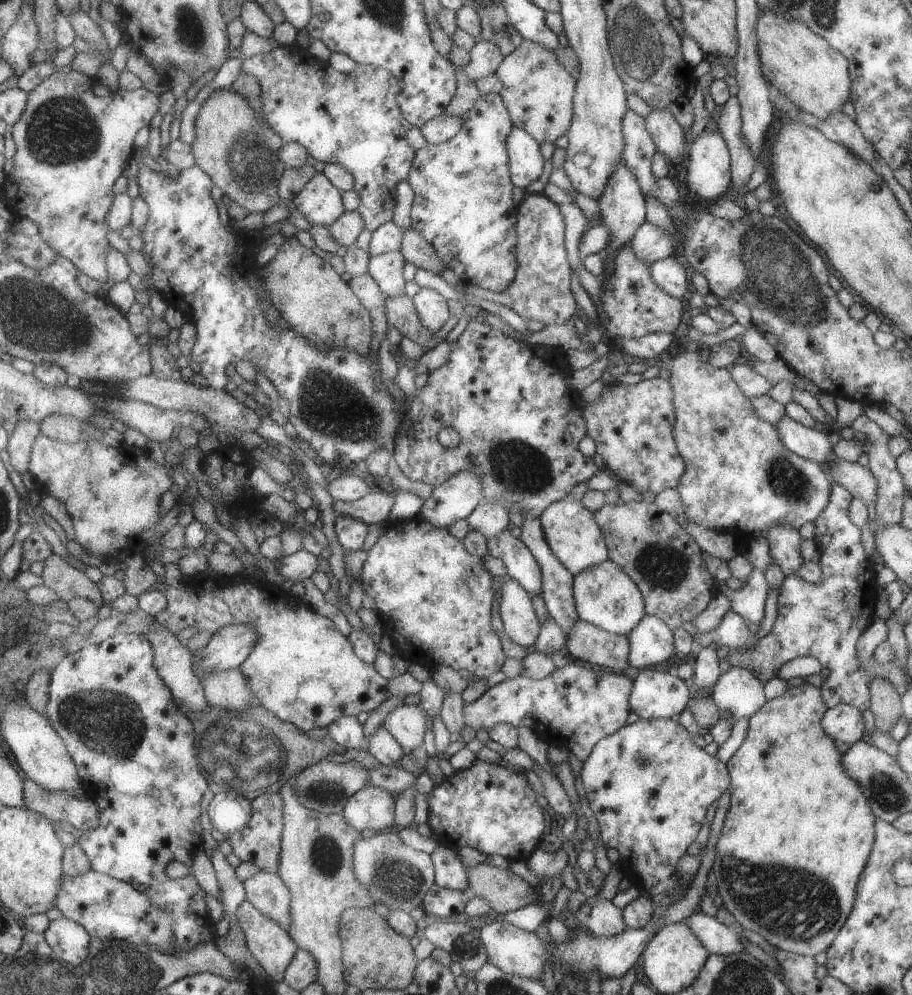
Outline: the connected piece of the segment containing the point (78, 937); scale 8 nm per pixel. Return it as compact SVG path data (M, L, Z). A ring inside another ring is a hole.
M65 916L55 919L44 932L57 956L73 966L82 965L90 953L91 933Z

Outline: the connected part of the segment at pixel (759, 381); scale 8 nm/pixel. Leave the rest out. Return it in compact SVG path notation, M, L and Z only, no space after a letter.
M743 357L727 368L739 390L749 399L766 394L771 386L764 376L754 372L753 363L754 360Z

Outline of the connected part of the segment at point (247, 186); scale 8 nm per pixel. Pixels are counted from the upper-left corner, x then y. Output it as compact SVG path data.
M231 86L217 89L201 105L196 118L196 139L192 144L196 164L212 178L215 186L239 206L251 212L269 212L279 204L280 180L288 166L281 160L280 152L286 145L284 138L252 107L249 99L231 89Z

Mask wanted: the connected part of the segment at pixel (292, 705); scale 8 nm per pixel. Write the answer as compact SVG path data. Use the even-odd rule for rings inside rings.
M243 577L240 581L234 581L231 586L227 584L225 588L216 587L214 592L205 590L201 583L190 584L185 590L162 585L161 589L168 598L169 606L155 617L175 634L187 627L197 628L198 632L206 630L212 634L219 631L220 627L229 625L252 624L258 628L260 642L252 655L242 664L241 669L249 677L262 705L303 732L328 727L343 717L356 717L361 712L371 713L391 696L387 691L389 680L383 678L373 664L364 661L356 653L352 640L335 626L335 622L317 614L311 605L298 596L293 596L289 600L287 596L271 598L271 590L267 590L265 584L250 584L249 580Z

